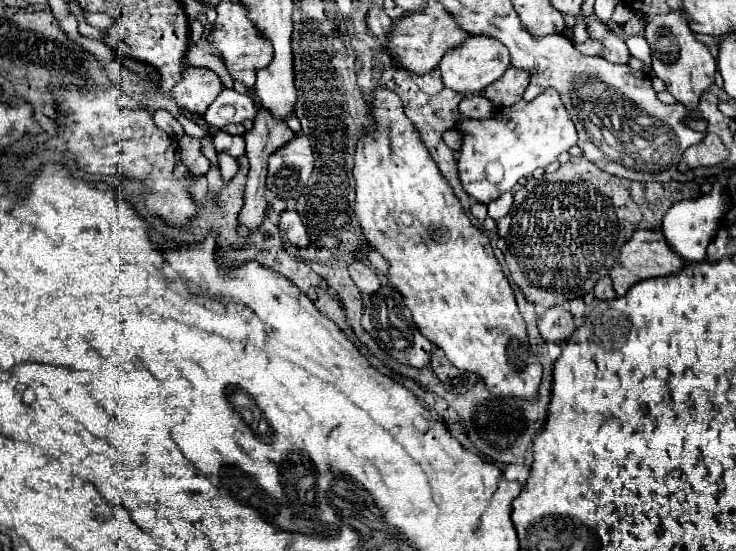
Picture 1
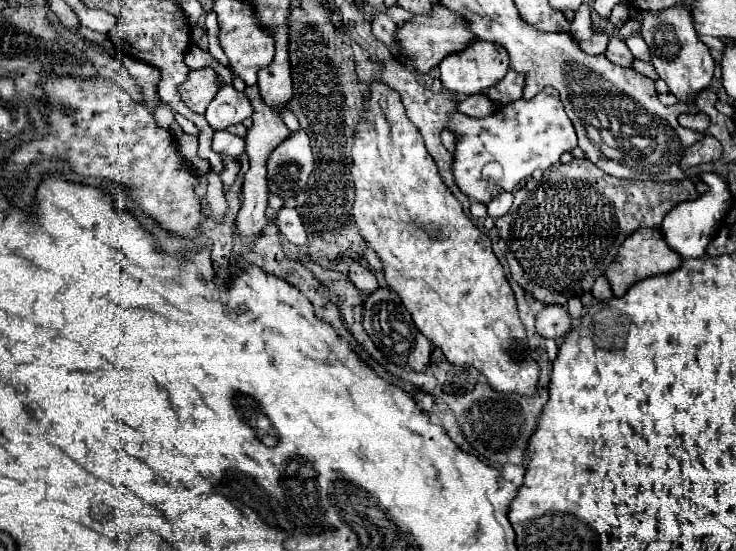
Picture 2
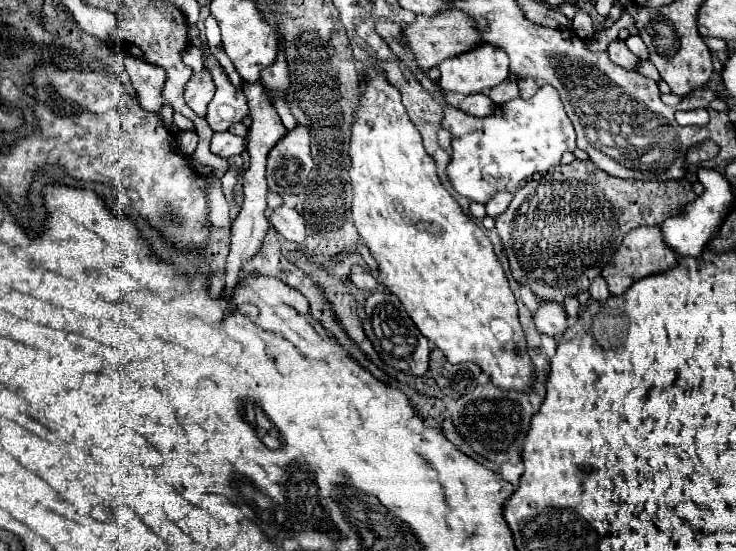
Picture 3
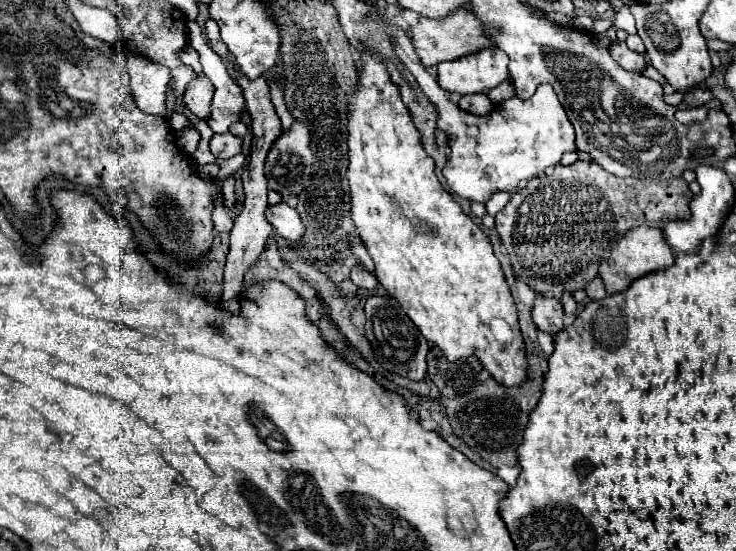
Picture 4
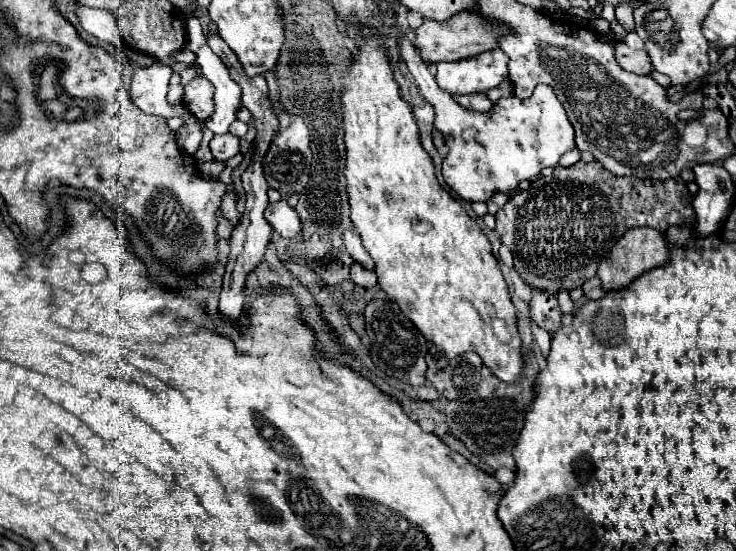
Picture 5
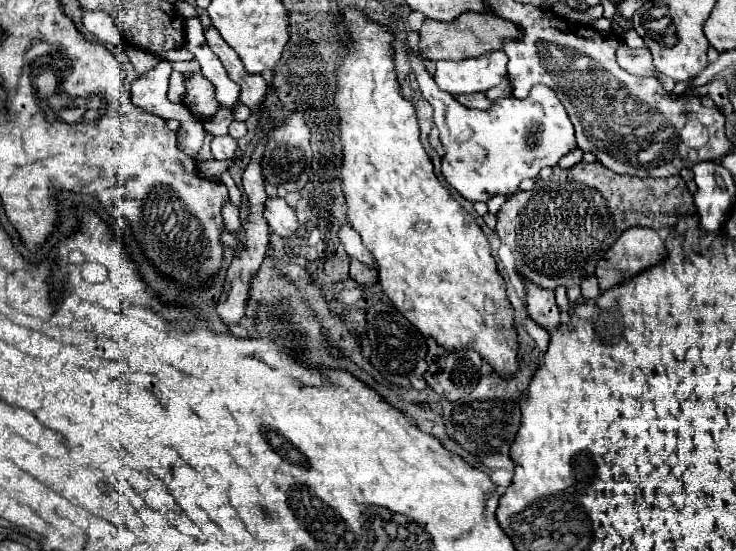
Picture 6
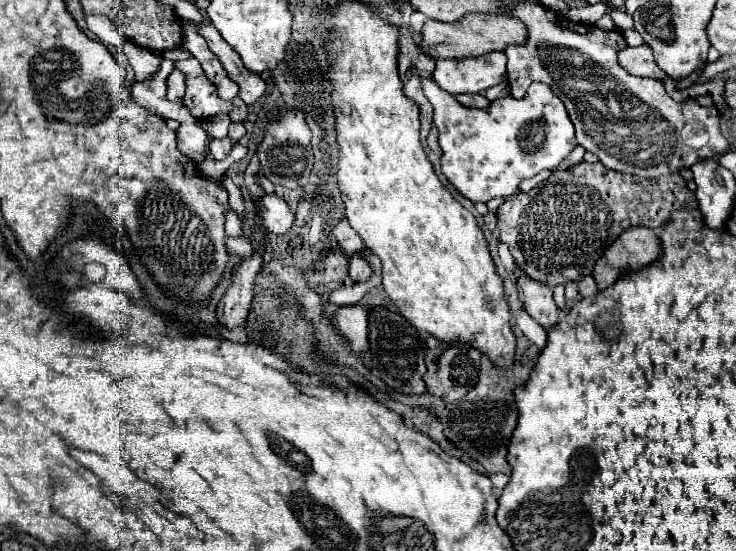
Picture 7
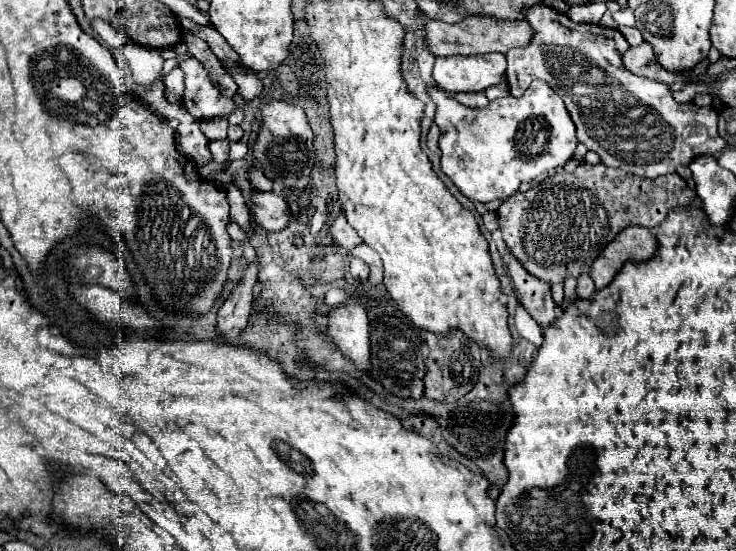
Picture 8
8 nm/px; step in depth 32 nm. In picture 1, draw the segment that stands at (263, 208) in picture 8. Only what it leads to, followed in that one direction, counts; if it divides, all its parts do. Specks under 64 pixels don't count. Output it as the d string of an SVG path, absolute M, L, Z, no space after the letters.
M284 210L280 214L280 228L282 228L286 240L290 240L294 246L298 246L298 248L310 246L310 238L308 238L306 228L296 210Z

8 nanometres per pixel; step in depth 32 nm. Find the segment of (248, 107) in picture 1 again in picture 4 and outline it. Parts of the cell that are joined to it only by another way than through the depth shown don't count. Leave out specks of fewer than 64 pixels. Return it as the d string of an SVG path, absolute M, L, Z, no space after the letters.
M187 21L186 27L188 45L198 50L202 70L216 86L212 106L210 106L212 110L210 110L210 116L206 118L206 122L214 132L220 132L220 134L228 132L228 126L232 122L238 122L242 118L242 114L246 112L242 88L238 84L234 84L234 80L228 76L226 68L222 66L218 56L208 46L196 21Z

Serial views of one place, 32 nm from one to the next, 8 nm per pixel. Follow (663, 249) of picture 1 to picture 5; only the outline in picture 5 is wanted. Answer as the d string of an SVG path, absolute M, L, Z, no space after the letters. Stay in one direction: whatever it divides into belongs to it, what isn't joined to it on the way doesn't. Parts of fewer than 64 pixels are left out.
M630 228L616 242L610 256L600 262L598 276L602 280L602 288L606 292L612 292L612 290L626 288L640 274L644 274L648 270L654 270L654 268L660 268L660 266L664 266L668 262L670 262L670 248L668 248L668 242L664 240L660 230L656 230L656 228Z

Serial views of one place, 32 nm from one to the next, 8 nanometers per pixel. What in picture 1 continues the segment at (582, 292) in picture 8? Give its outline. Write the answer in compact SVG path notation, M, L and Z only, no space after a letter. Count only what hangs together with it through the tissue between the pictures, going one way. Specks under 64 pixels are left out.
M610 276L602 278L602 280L596 284L594 294L596 294L598 300L614 300L614 298L616 298L616 294L614 294L614 286L612 286L612 282L610 282Z

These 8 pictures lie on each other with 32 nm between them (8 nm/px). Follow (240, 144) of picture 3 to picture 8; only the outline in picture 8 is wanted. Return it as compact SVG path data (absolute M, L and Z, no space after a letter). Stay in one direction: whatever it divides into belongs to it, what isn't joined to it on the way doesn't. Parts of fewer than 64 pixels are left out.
M218 140L218 142L210 142L208 144L210 152L212 152L212 160L216 162L226 162L228 158L228 150L230 150L230 140Z

